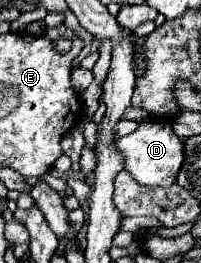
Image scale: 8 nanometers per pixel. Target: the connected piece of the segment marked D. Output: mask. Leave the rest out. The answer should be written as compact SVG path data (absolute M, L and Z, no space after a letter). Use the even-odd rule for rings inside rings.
M143 122L129 136L115 140L117 152L123 156L125 170L143 186L171 186L183 164L183 142L175 136L169 122Z

